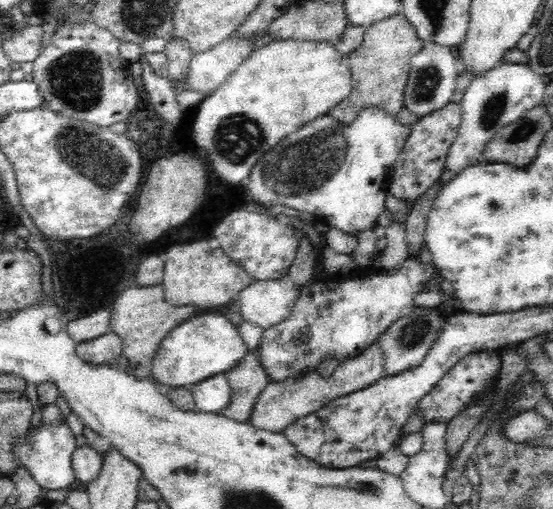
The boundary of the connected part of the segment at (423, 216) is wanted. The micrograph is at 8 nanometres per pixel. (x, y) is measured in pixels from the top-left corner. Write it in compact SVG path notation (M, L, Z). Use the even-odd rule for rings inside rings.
M438 180L425 192L422 192L403 221L404 228L406 228L406 242L408 242L408 257L410 258L418 257L418 253L424 245L428 214L432 209L436 195L442 188L442 183Z

